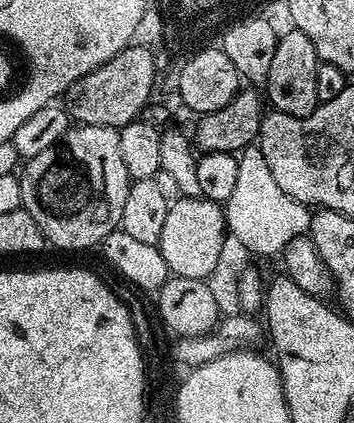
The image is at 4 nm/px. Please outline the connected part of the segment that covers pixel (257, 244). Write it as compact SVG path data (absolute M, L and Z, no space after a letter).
M250 145L239 153L238 181L234 192L224 204L226 230L249 252L257 255L275 255L284 252L285 247L299 235L308 232L312 214L310 208L289 197L273 184L262 151L257 145Z

